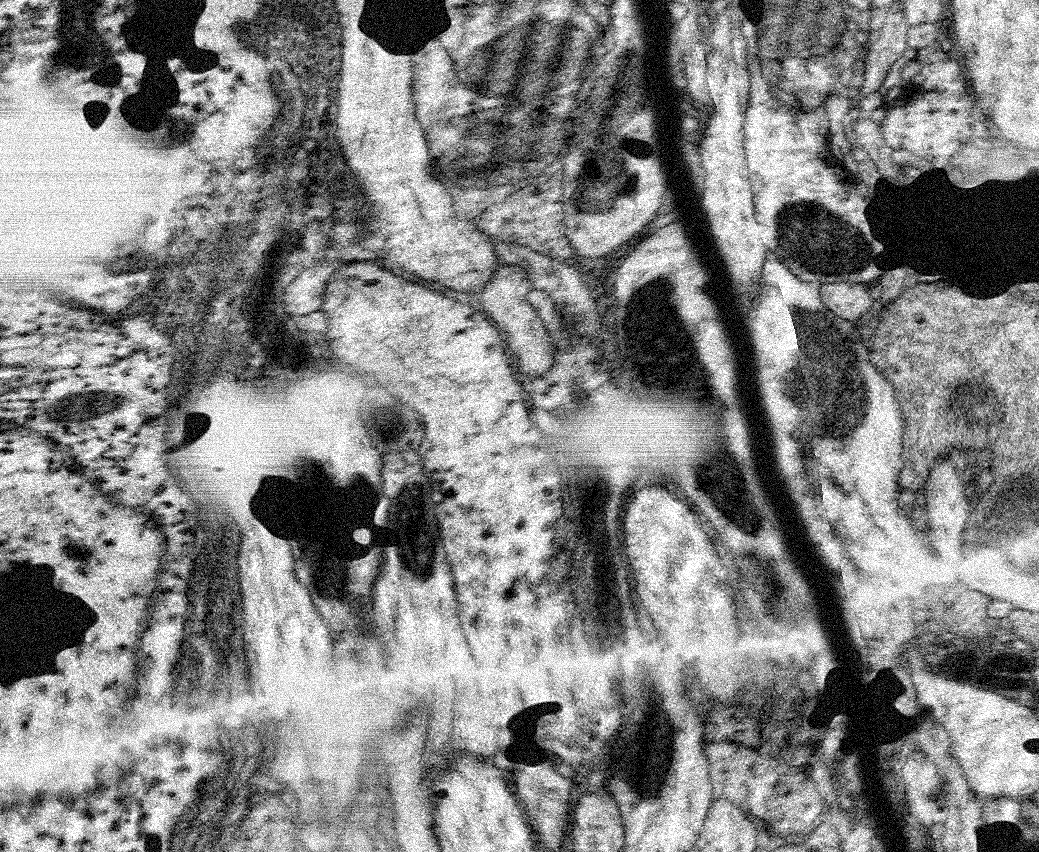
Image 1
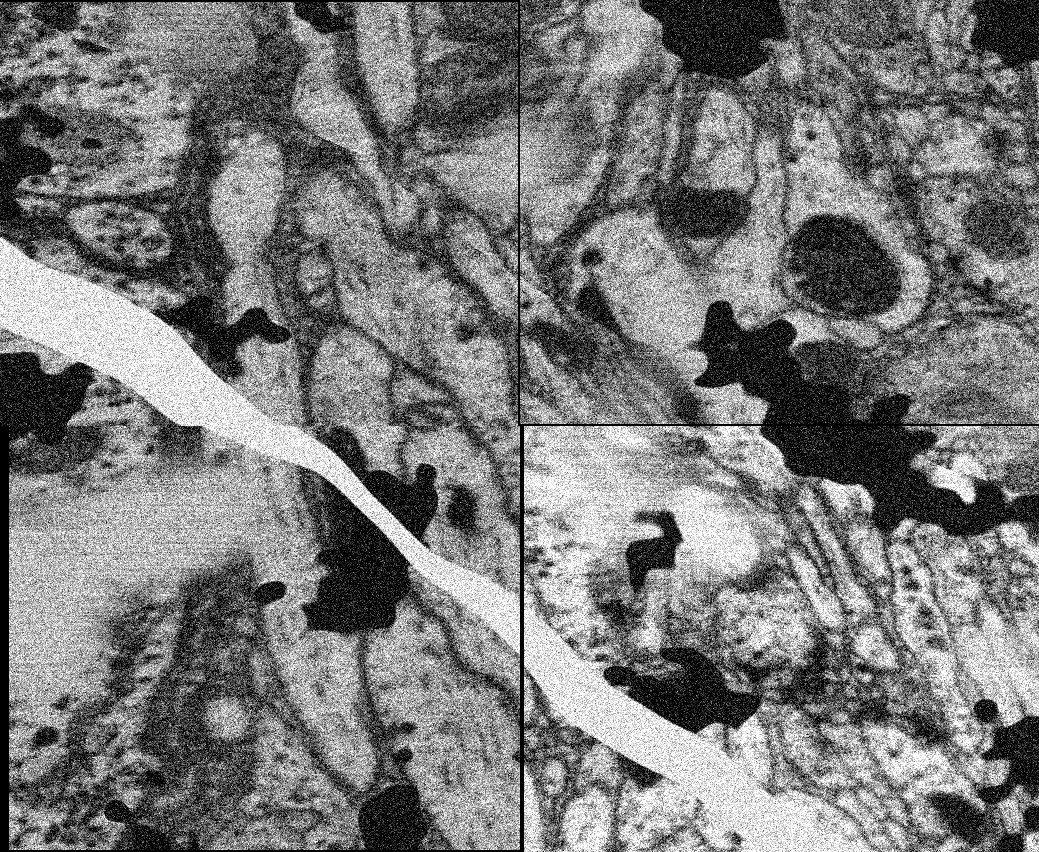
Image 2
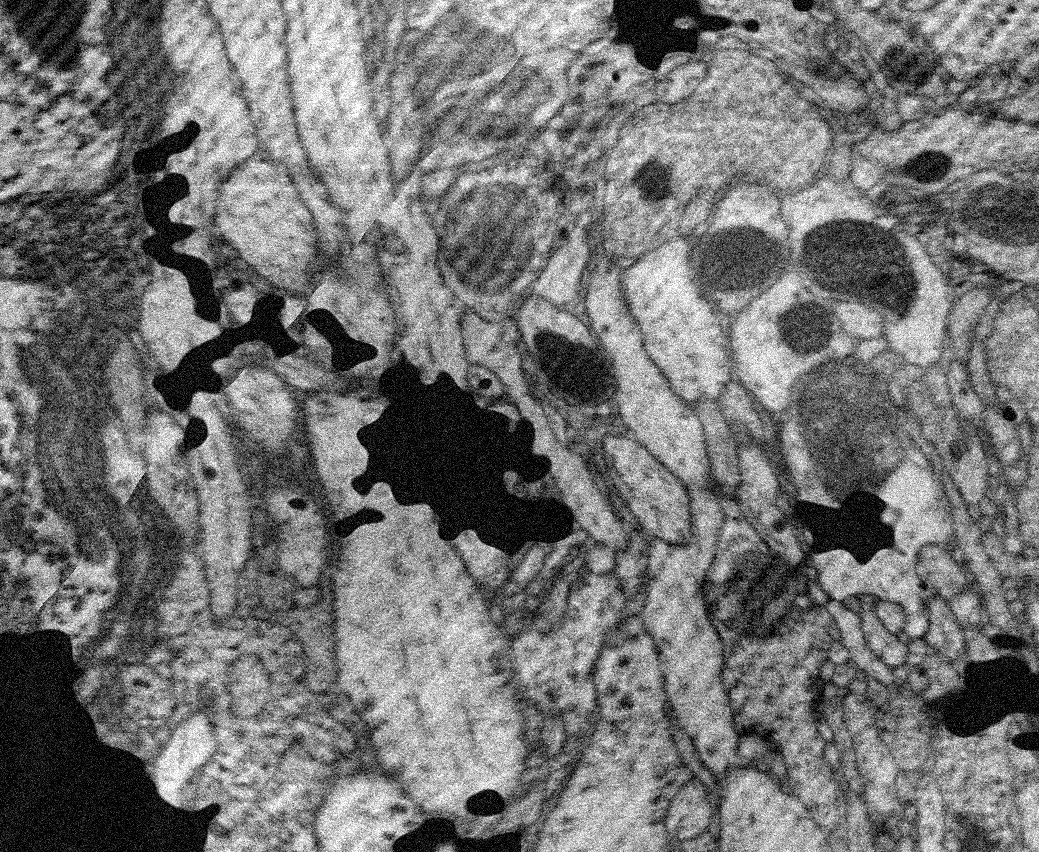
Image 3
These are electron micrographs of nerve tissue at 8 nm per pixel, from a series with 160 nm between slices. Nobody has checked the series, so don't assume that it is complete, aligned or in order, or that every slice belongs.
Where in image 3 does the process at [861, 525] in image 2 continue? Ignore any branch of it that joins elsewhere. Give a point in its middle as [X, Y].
[886, 646]

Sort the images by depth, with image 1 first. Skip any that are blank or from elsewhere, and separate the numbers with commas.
1, 2, 3

